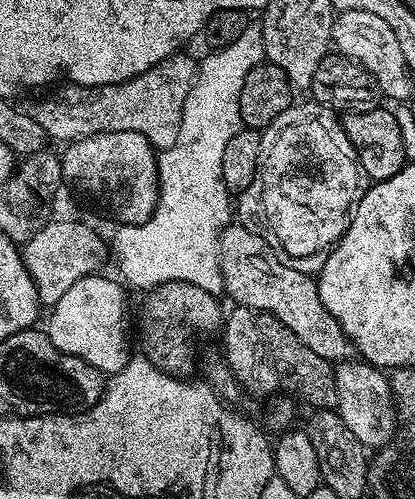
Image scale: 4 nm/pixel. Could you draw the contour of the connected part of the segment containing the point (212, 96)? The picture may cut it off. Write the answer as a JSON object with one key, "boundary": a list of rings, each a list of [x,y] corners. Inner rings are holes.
{"boundary":[[[248,23],[245,31],[229,43],[229,47],[212,49],[204,61],[197,65],[195,82],[185,99],[185,111],[181,115],[181,131],[173,147],[158,154],[159,165],[159,204],[151,220],[139,225],[139,274],[133,279],[133,285],[142,291],[155,289],[161,283],[180,281],[193,283],[201,291],[219,295],[224,292],[223,276],[219,266],[219,237],[233,221],[233,197],[225,187],[221,175],[221,159],[225,147],[239,129],[244,128],[241,119],[241,83],[245,75],[255,65],[264,64],[263,27],[259,23]]]}

